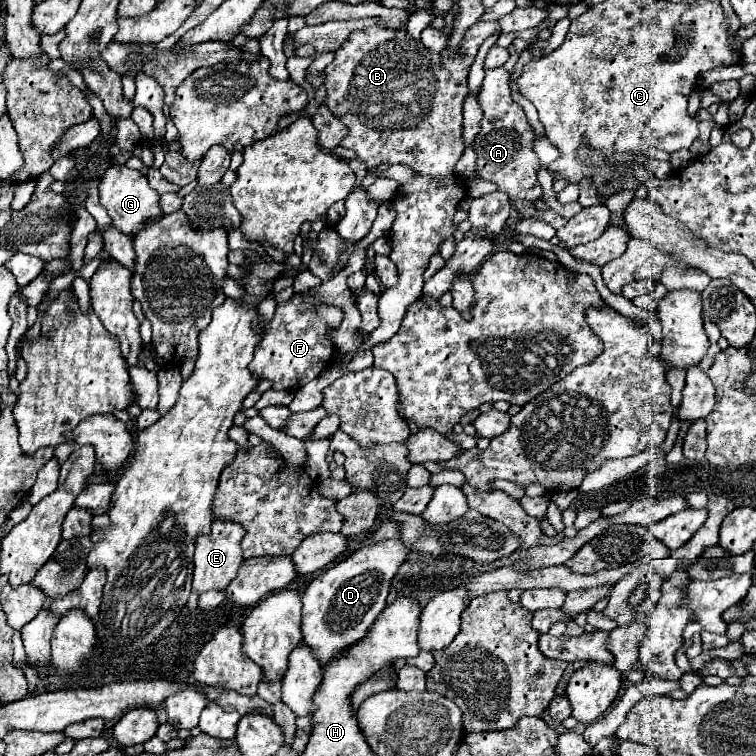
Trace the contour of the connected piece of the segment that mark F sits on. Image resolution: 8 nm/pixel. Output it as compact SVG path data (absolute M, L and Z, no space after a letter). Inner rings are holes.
M294 293L290 301L276 309L274 319L266 327L266 335L256 347L254 359L250 363L250 373L258 375L272 383L276 391L296 391L310 383L316 375L322 373L326 365L330 365L334 357L334 343L326 335L328 327L338 327L342 321L342 311L336 307L320 305L318 313L314 313L314 303L310 297Z

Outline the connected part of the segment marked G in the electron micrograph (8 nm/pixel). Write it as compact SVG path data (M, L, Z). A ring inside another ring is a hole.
M112 163L104 175L100 177L98 183L98 193L100 193L100 205L108 211L108 215L112 217L112 223L116 229L120 229L126 235L136 233L138 227L142 227L142 223L150 221L150 217L160 217L162 211L158 207L158 191L154 191L148 183L148 177L142 175L140 171L132 171L126 165L120 163Z

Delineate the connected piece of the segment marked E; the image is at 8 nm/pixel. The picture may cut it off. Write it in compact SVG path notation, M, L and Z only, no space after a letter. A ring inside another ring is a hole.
M214 519L210 535L198 535L196 553L194 553L194 581L192 581L194 593L202 595L204 591L224 591L232 583L238 567L244 561L240 549L242 537L244 537L244 529L240 525L230 521L218 521L218 519Z

